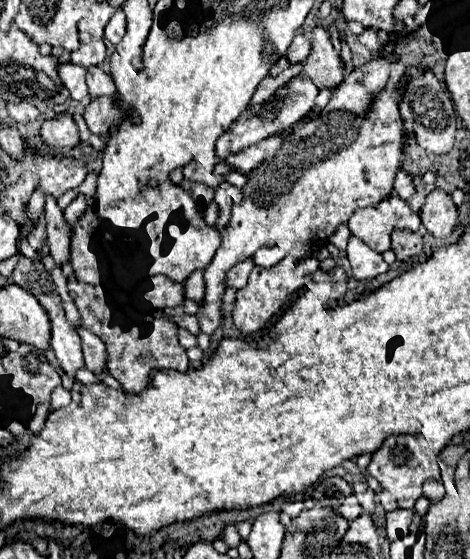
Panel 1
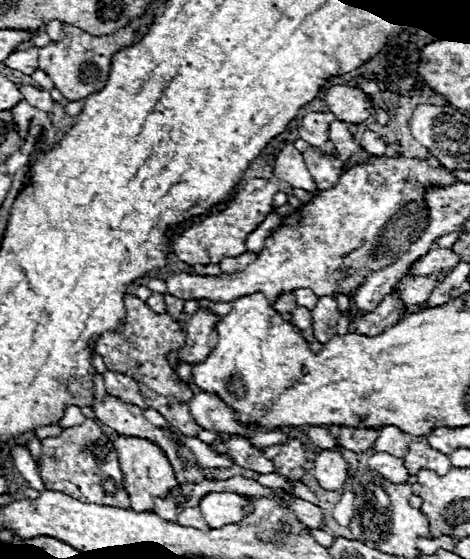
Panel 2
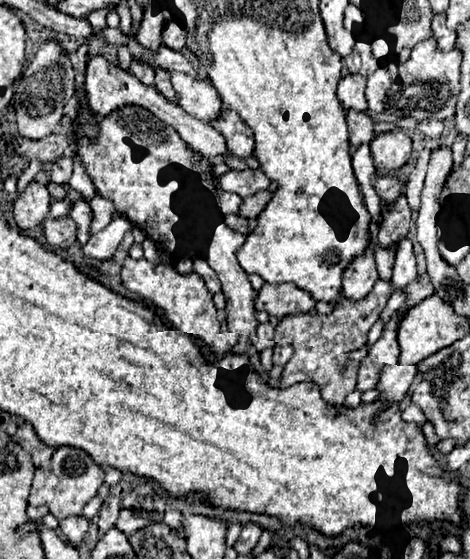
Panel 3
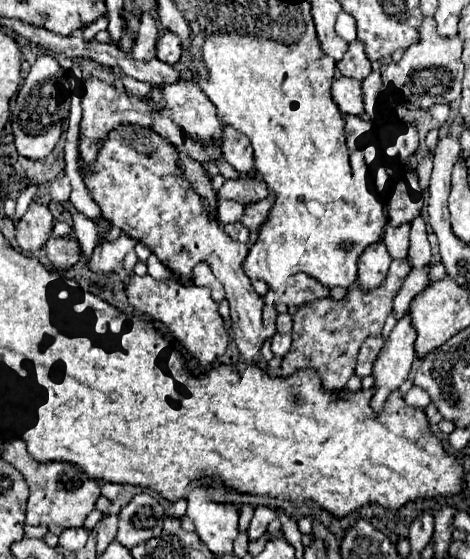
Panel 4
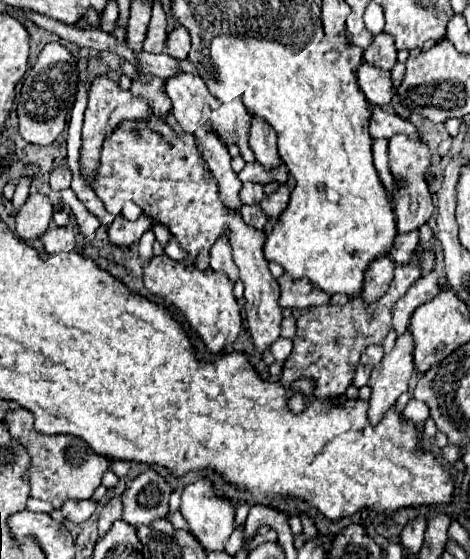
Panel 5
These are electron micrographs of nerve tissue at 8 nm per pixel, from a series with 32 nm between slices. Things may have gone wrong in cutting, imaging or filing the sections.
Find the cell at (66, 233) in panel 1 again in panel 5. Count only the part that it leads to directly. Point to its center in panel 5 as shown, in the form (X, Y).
(409, 159)

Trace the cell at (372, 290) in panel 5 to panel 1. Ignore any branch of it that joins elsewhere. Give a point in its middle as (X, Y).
(88, 263)

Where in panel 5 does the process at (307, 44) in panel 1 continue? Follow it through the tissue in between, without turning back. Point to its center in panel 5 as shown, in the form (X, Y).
(179, 43)

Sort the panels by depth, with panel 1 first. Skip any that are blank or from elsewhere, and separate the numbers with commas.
1, 2, 3, 4, 5

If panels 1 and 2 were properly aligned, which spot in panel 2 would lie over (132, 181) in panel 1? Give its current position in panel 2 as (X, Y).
(301, 389)

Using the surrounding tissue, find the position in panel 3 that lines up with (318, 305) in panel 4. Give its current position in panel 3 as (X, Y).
(301, 316)

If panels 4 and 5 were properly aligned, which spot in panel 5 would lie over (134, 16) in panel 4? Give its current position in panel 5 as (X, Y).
(143, 9)

